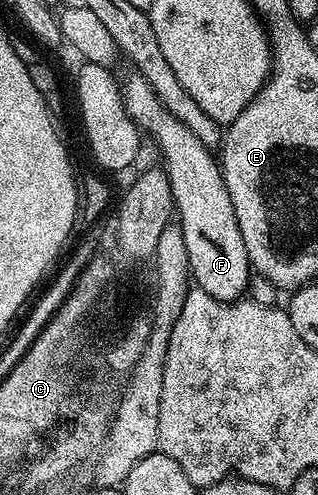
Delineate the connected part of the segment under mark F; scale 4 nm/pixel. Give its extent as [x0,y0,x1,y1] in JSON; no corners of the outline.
[120,73,252,303]

